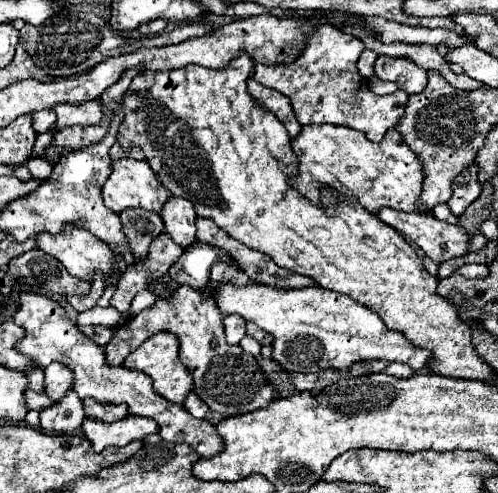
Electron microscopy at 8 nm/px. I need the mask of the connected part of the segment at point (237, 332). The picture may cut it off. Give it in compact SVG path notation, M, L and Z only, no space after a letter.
M238 314L224 316L224 330L226 330L226 342L238 344L246 336L246 320Z

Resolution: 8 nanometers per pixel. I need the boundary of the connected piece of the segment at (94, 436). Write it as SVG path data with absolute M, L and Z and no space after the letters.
M126 416L114 424L104 424L98 420L84 420L82 430L92 442L96 452L108 446L126 446L132 440L144 440L148 434L158 434L158 424L142 416Z

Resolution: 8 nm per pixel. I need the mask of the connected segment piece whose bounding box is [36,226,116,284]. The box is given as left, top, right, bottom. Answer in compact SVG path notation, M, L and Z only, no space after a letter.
M66 226L66 230L62 230L62 234L46 234L46 232L42 232L40 236L36 236L36 246L40 248L40 250L44 250L46 254L50 254L50 256L54 256L54 258L58 258L60 262L62 262L62 266L72 274L72 276L78 276L78 278L82 278L82 280L90 280L92 278L92 272L102 272L104 274L104 278L106 278L106 284L110 284L114 278L116 278L116 274L114 274L114 260L112 260L112 252L110 252L110 248L102 242L102 240L98 240L98 238L94 238L88 230L78 230L78 228L70 228L70 226Z

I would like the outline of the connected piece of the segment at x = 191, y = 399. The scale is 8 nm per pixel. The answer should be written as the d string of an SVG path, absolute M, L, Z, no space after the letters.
M190 392L190 394L186 396L186 400L184 400L184 408L186 408L194 418L204 418L206 412L208 412L208 406L206 406L194 392Z

